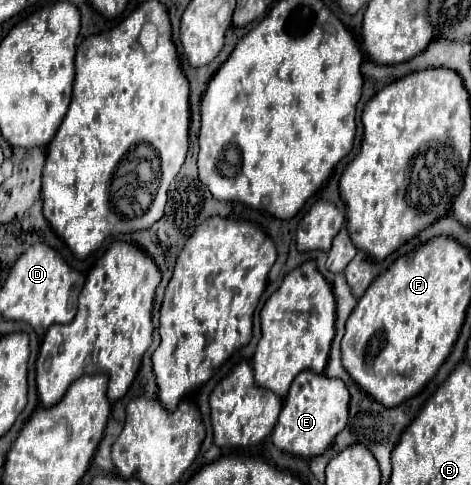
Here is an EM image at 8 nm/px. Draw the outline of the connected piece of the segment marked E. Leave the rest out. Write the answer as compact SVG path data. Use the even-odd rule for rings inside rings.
M302 371L292 381L290 393L284 401L280 419L274 427L274 445L294 457L316 457L322 455L336 439L336 435L346 427L348 421L348 389L340 379L318 375L314 371Z

